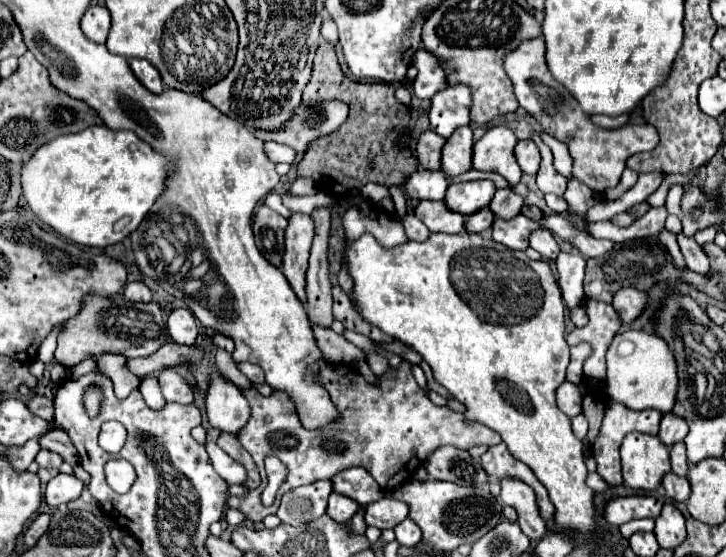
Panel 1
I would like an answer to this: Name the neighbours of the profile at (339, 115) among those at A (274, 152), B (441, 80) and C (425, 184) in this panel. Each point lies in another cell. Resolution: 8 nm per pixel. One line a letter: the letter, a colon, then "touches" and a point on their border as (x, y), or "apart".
A: touches (283, 144)
B: apart
C: apart

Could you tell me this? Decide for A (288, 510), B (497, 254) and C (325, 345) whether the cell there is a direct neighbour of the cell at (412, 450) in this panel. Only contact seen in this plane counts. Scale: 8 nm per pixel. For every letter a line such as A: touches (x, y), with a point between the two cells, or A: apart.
A: touches (297, 487)
B: touches (484, 424)
C: touches (336, 362)

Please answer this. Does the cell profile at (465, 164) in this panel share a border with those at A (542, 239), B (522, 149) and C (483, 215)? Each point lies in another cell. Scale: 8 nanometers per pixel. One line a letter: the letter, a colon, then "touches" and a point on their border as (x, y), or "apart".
A: apart
B: apart
C: apart

